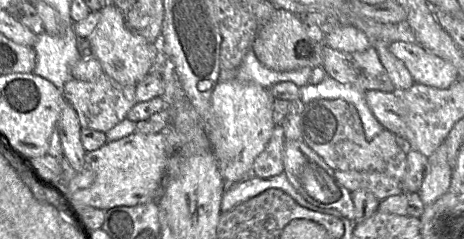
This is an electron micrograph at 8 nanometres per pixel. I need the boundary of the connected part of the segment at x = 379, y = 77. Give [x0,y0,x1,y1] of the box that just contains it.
[321,46,395,92]

